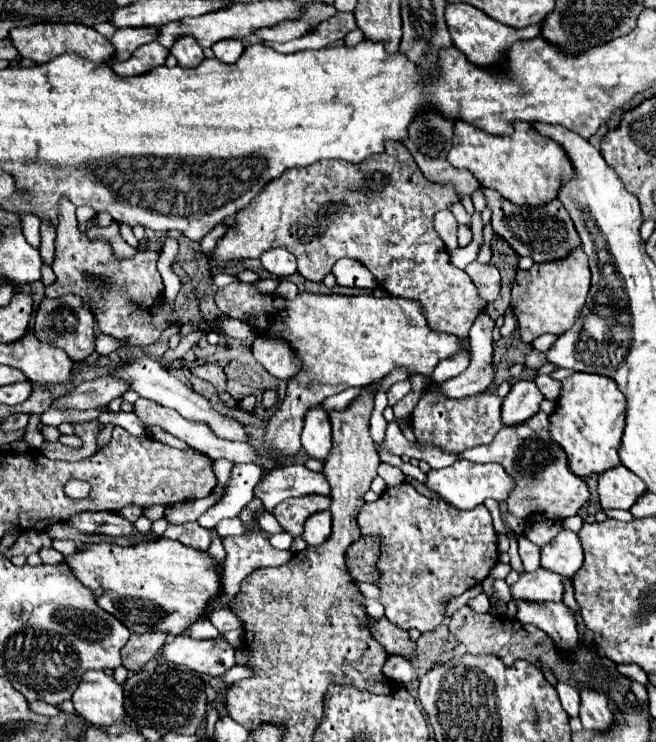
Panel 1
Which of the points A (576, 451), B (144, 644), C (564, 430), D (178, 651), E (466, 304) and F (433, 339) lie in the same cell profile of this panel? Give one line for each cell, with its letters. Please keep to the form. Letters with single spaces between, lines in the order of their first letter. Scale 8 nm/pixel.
A C
B
D
E
F

